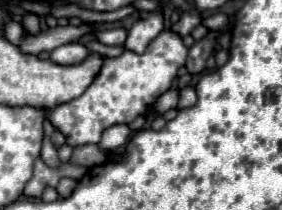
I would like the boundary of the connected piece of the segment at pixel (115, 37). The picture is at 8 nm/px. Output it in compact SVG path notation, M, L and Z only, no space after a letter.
M122 28L100 30L95 33L98 41L105 45L121 45L123 46L127 39L127 32Z

